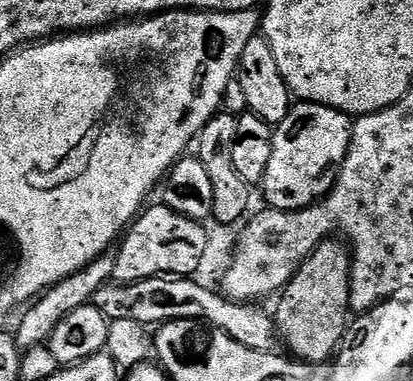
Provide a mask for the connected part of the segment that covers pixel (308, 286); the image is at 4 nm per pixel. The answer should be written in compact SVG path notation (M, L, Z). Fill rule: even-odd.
M327 240L319 244L298 267L290 285L283 287L274 311L279 337L288 344L295 359L320 365L327 363L338 350L348 325L350 309L351 255L341 241ZM326 281L326 282L322 282ZM306 282L306 283L302 283Z

